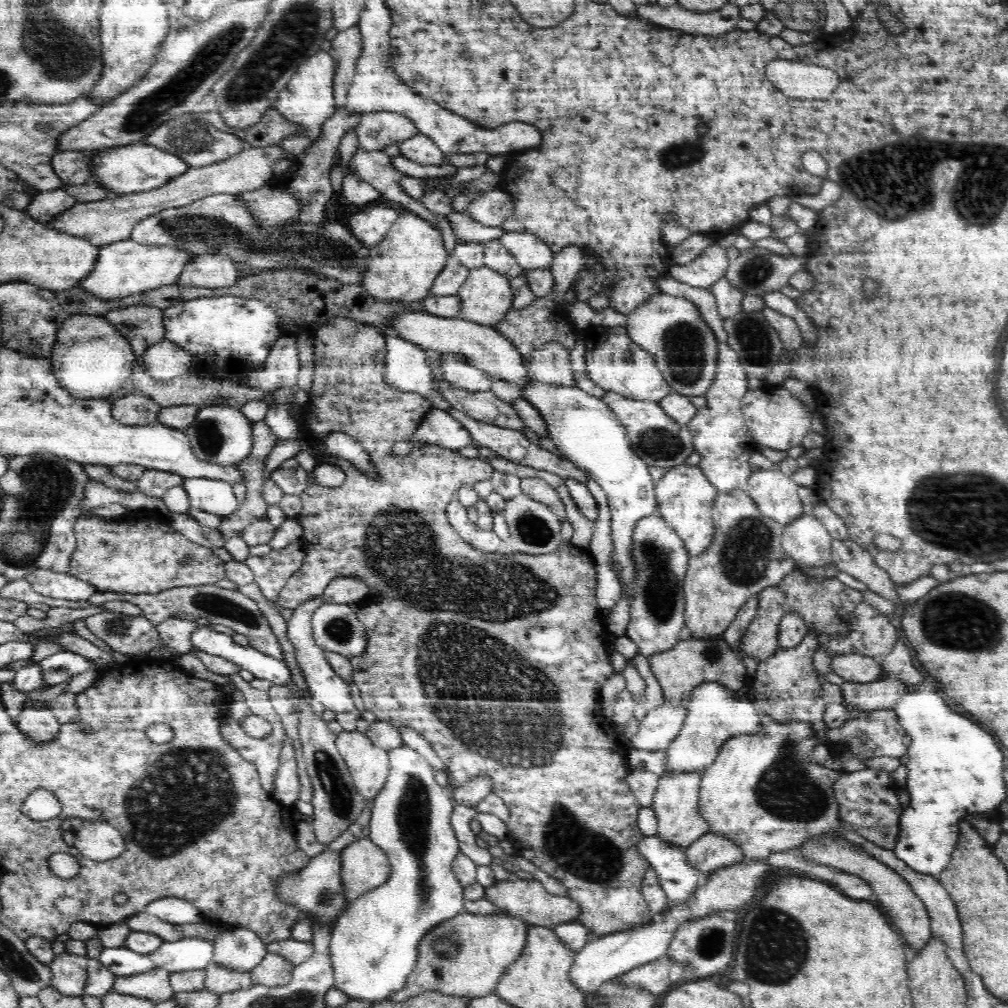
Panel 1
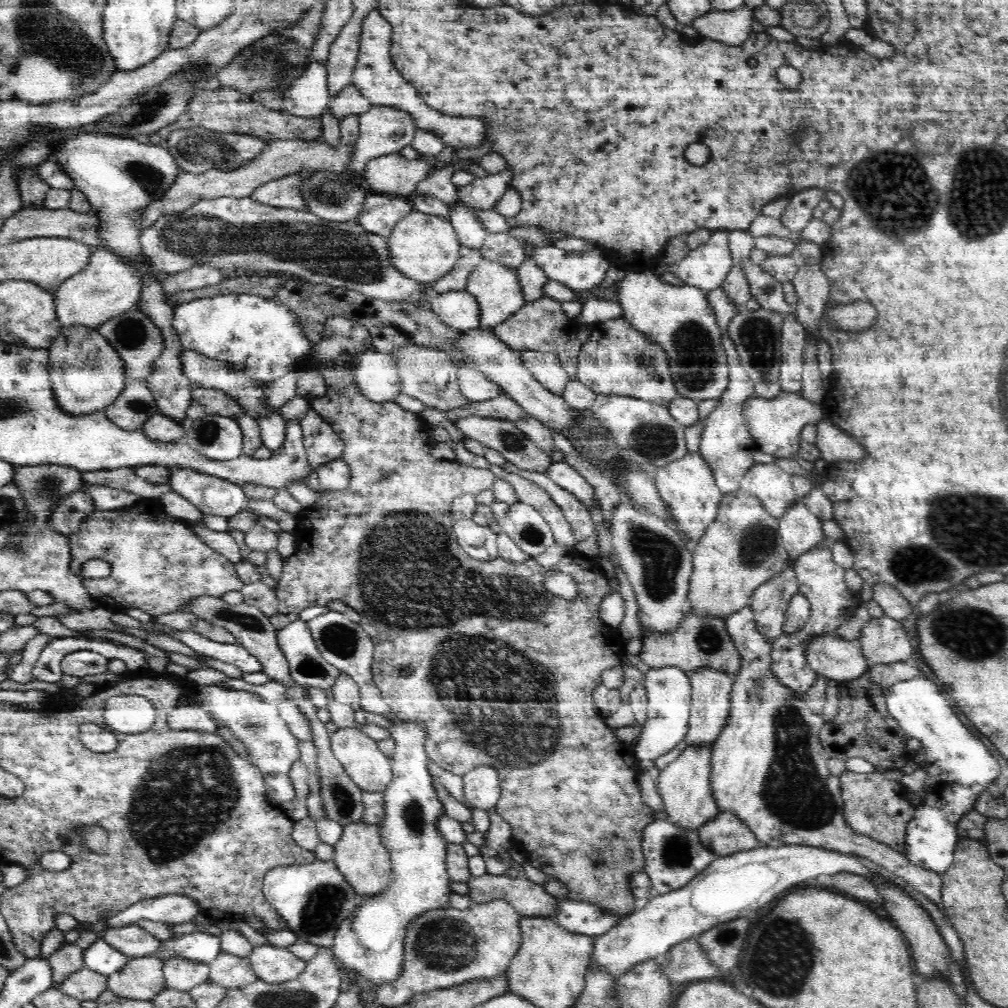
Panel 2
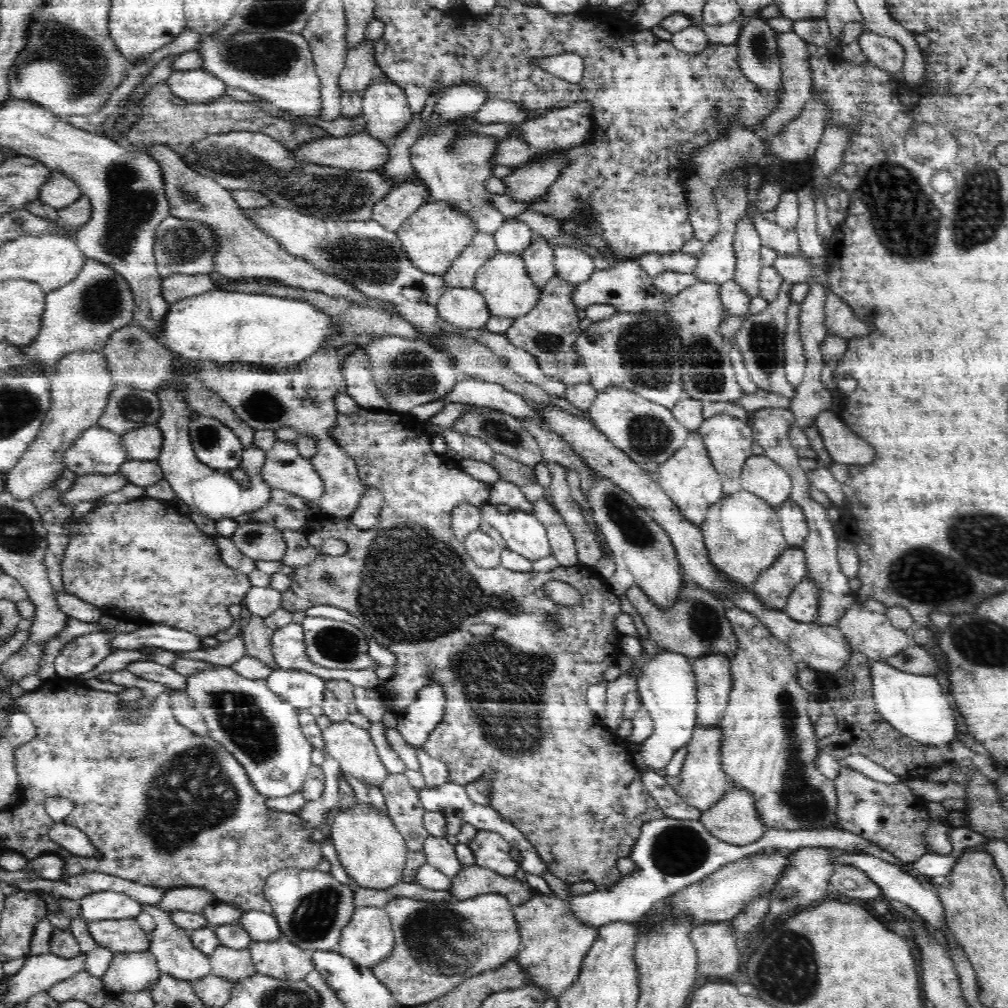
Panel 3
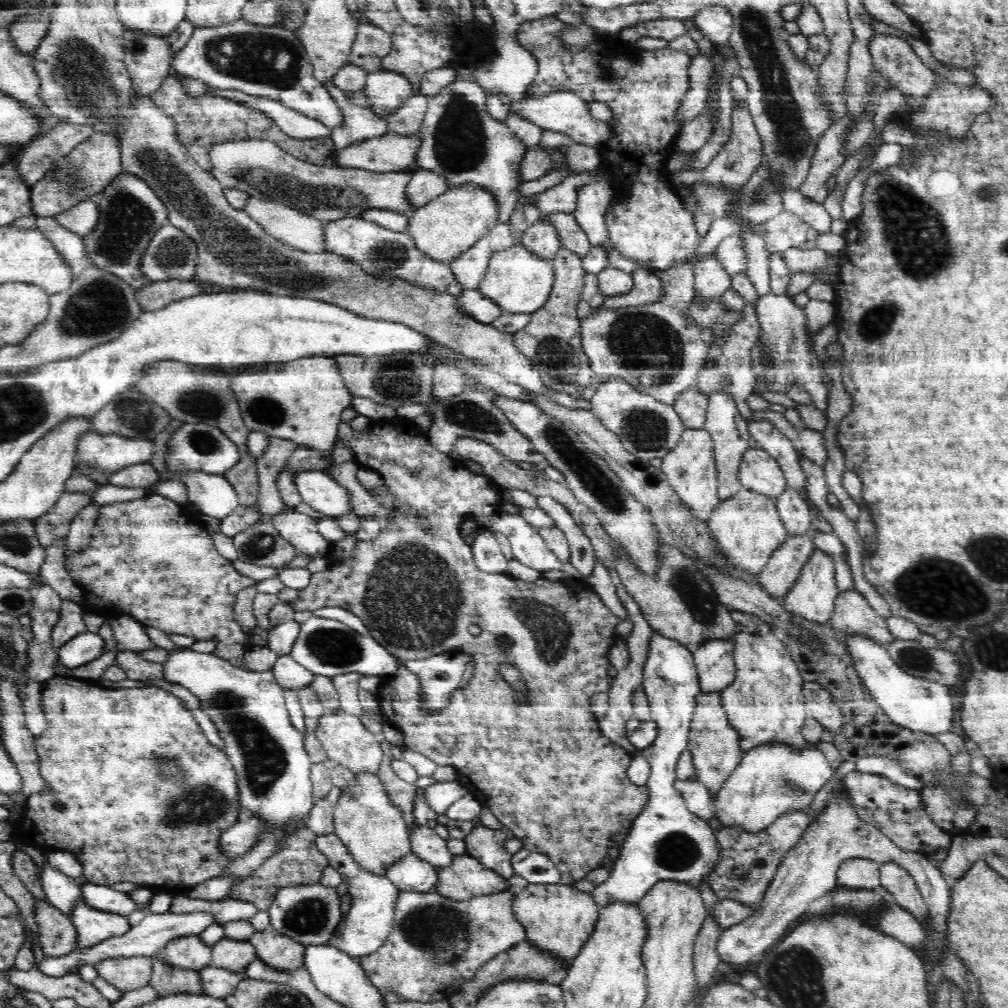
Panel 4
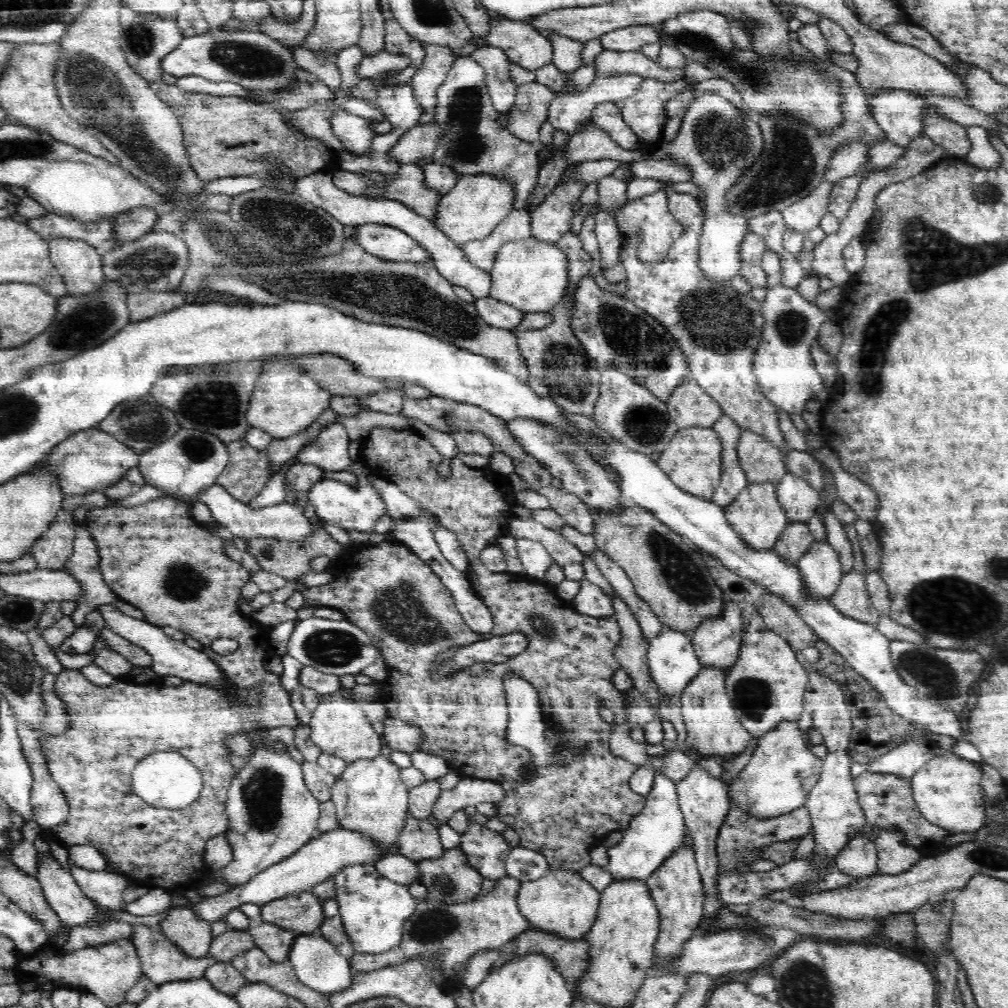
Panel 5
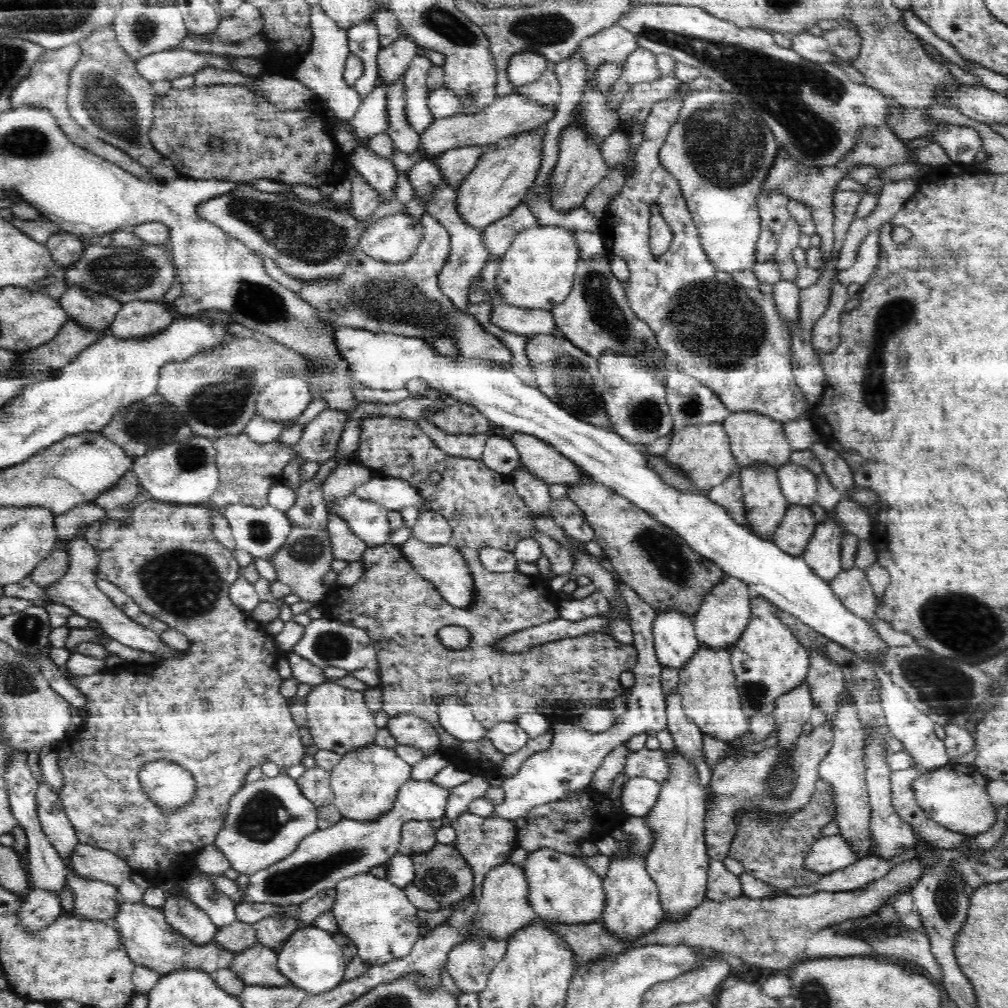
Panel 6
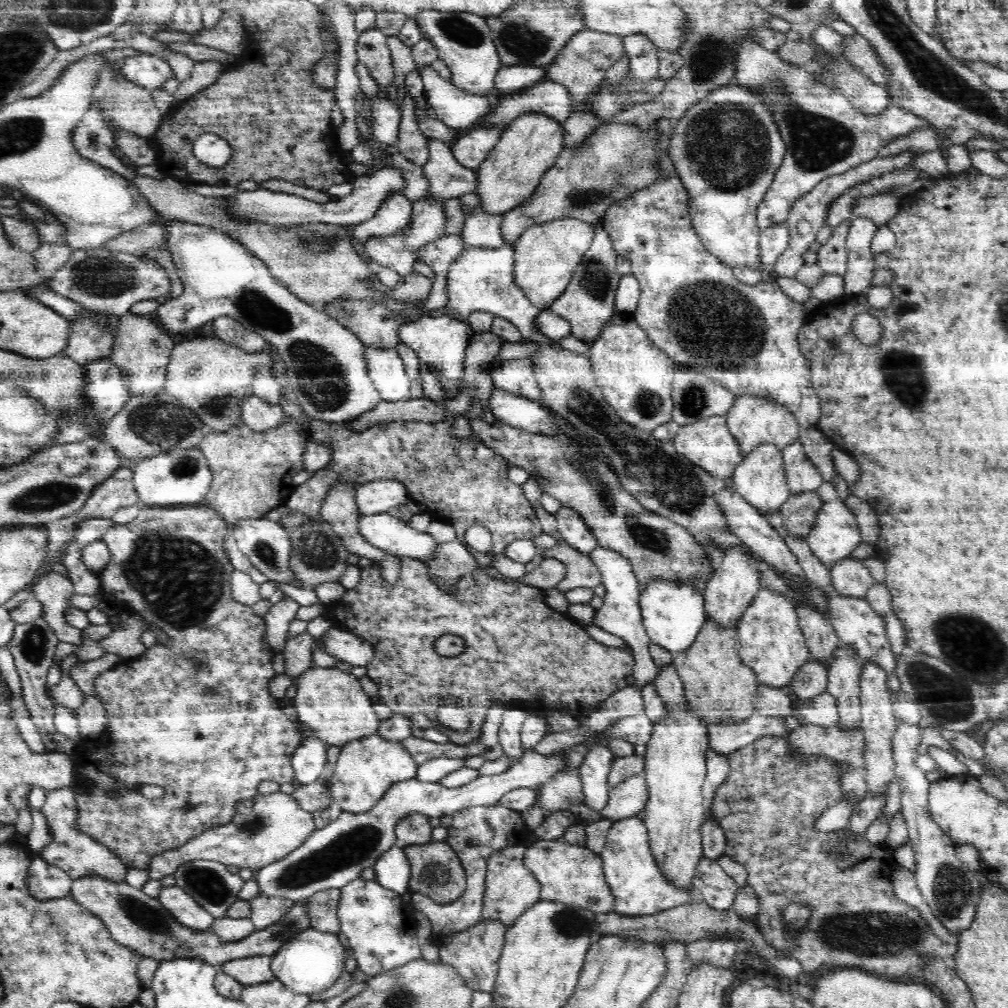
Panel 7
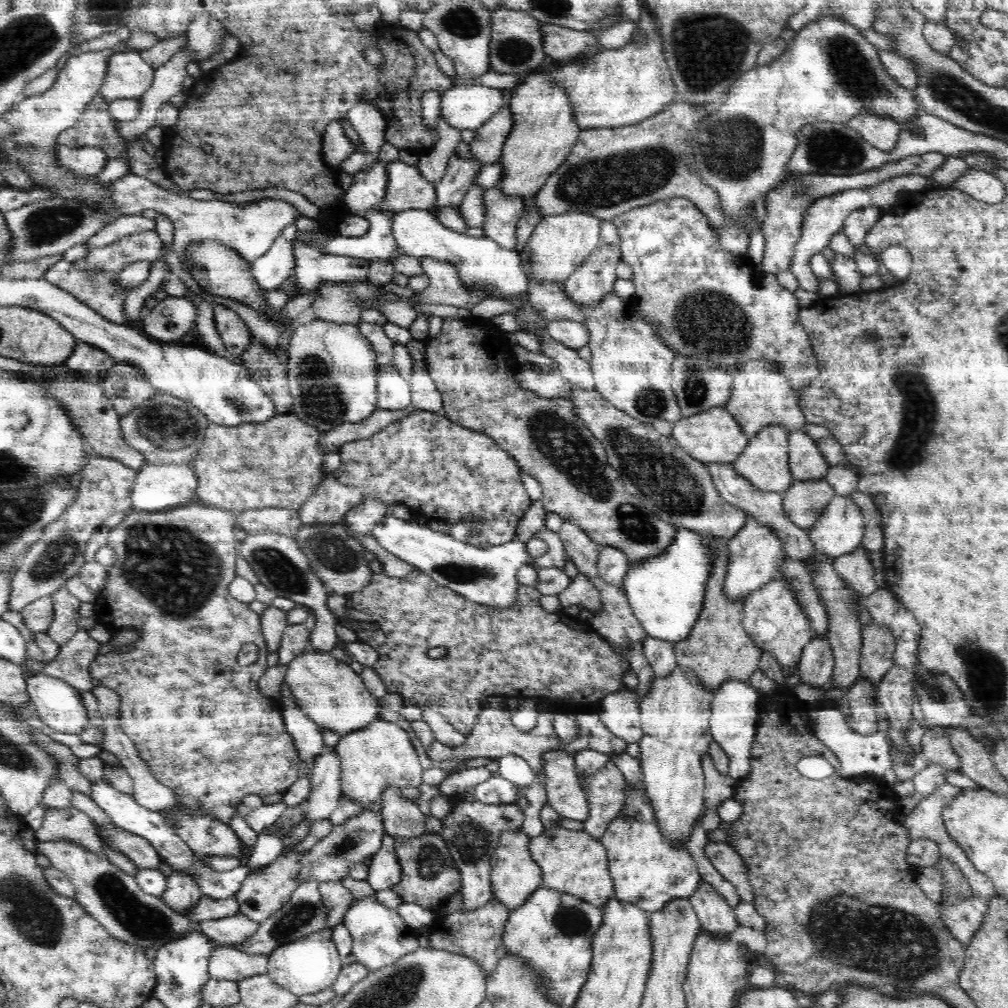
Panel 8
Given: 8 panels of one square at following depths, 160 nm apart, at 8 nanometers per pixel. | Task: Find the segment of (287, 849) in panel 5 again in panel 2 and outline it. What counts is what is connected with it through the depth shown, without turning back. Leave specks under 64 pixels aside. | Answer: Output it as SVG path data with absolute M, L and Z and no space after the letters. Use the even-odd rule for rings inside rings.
M217 684L193 686L190 693L211 714L217 724L223 724L235 738L238 738L244 745L239 746L241 754L263 776L288 775L294 762L300 761L299 745L302 742L290 733L290 727L280 717L280 711L275 704L262 700L262 697L254 692L239 692ZM170 894L146 899L128 906L124 910L112 915L108 920L108 927L119 927L132 924L142 919L166 923L167 925L193 922L201 914L200 906L194 899Z

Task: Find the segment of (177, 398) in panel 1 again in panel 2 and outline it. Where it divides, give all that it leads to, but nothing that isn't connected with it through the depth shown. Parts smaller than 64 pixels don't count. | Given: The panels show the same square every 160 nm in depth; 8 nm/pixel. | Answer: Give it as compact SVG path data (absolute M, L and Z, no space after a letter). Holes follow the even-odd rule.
M193 383L190 384L190 389L192 389L192 400L190 400L190 409L187 411L188 419L202 419L205 415L234 418L246 414L236 400L221 390L202 388Z

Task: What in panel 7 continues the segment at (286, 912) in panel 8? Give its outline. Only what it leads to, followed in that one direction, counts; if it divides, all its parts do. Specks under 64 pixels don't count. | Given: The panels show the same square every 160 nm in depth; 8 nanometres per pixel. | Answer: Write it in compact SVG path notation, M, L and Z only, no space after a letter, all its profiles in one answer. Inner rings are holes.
M86 875L73 882L70 896L86 910L95 913L119 945L128 945L128 948L140 956L150 957L158 962L177 958L198 958L220 967L225 962L239 958L273 956L282 945L310 928L310 913L306 900L294 901L293 907L285 916L269 927L256 929L242 940L224 942L211 929L201 931L182 925L168 912L159 897L145 894L142 889L133 888L126 882L111 882L96 875Z

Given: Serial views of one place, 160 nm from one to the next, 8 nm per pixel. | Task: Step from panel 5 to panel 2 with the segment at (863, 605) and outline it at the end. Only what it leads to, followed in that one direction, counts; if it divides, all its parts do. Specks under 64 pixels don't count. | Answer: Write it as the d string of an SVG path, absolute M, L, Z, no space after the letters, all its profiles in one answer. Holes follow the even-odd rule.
M870 618L861 629L859 642L862 654L872 668L912 658L914 648L900 621L894 618Z

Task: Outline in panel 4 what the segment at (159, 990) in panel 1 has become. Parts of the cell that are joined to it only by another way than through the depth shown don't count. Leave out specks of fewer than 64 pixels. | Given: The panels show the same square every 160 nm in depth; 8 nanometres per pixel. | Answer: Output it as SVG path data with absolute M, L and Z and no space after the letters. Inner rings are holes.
M133 956L105 958L95 962L93 967L100 978L104 978L108 984L124 992L148 985L153 971L152 965L152 957Z

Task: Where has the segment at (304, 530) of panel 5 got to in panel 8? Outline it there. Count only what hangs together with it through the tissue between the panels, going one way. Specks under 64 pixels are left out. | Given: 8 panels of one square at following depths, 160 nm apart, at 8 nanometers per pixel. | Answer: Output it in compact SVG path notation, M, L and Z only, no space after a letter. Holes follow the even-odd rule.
M248 532L248 536L238 543L238 553L247 560L256 573L258 580L268 587L275 596L290 598L298 605L305 605L314 611L317 617L316 627L311 633L310 643L314 650L330 652L339 646L339 639L335 628L339 620L328 610L328 592L318 575L314 574L310 567L310 559L302 552L293 537L275 532Z

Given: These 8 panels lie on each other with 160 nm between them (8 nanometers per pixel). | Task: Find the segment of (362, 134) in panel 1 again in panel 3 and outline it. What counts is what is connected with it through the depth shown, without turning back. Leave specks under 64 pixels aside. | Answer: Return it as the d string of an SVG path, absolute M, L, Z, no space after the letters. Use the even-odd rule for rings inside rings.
M374 79L362 96L362 115L366 119L366 134L387 146L400 131L413 126L414 112L409 107L404 89L390 80Z

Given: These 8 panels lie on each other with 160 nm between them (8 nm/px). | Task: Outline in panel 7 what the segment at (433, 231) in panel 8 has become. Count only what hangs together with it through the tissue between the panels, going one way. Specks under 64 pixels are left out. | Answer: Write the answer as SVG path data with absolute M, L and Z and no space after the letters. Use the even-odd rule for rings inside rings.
M395 193L385 199L377 214L370 220L353 225L351 234L355 240L364 242L374 236L398 236L408 232L413 203L404 195ZM504 244L500 248L479 246L463 249L462 254L449 267L447 279L449 300L443 309L451 312L453 319L465 323L468 321L468 316L476 310L491 312L495 316L512 322L523 338L533 340L536 344L560 346L558 341L546 337L536 327L536 318L542 310L534 306L522 289L516 285L514 262L514 247L509 244Z

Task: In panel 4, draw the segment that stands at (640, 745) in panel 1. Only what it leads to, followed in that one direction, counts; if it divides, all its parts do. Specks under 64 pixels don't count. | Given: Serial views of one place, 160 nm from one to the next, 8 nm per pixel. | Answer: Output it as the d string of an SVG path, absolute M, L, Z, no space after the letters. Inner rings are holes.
M660 633L651 639L649 654L643 671L642 689L646 691L652 721L658 727L658 736L651 746L640 751L640 754L651 766L651 773L647 782L649 802L634 819L632 828L630 828L624 843L620 846L619 856L613 861L613 867L606 882L598 885L590 893L592 899L598 904L598 908L605 907L612 901L636 905L660 881L680 881L700 890L705 874L710 874L718 862L719 848L715 830L685 807L682 795L674 787L674 782L677 780L675 770L680 756L689 745L689 730L696 706L696 696L701 691L693 654L692 647L684 647L682 644L666 638L666 636L661 636Z

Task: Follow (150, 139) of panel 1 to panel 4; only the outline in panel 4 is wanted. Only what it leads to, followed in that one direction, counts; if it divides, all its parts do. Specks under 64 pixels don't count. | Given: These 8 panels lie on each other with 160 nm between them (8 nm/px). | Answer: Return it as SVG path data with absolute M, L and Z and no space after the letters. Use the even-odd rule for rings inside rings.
M243 139L227 141L210 146L211 174L226 188L234 188L246 192L259 200L278 202L290 206L303 214L322 221L335 221L340 218L360 217L366 210L394 210L403 212L408 218L414 216L415 209L408 201L406 190L411 180L410 174L401 171L372 172L356 168L342 168L325 164L322 167L303 162L293 155L287 154L274 142L262 139Z

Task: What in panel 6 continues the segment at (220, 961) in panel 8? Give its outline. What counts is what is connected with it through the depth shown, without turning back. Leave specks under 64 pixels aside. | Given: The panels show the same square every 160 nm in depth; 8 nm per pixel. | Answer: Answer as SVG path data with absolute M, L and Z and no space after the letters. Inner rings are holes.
M256 944L236 955L230 962L232 969L248 986L281 987L293 985L277 967L277 952Z

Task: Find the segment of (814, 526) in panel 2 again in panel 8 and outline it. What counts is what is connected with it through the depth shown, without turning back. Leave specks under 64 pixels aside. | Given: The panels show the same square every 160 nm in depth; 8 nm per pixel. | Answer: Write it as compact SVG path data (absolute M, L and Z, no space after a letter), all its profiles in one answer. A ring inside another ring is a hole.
M804 428L789 433L788 463L796 481L816 481L829 469L824 455L818 450L818 443Z

